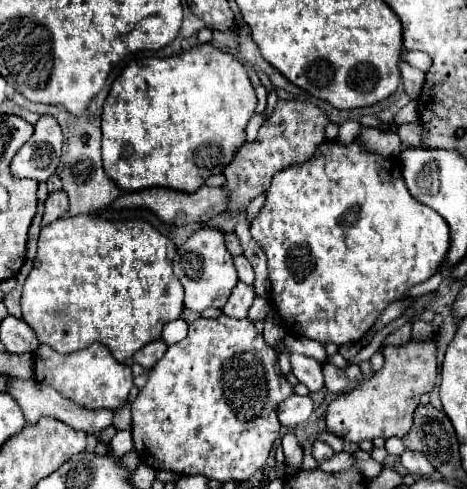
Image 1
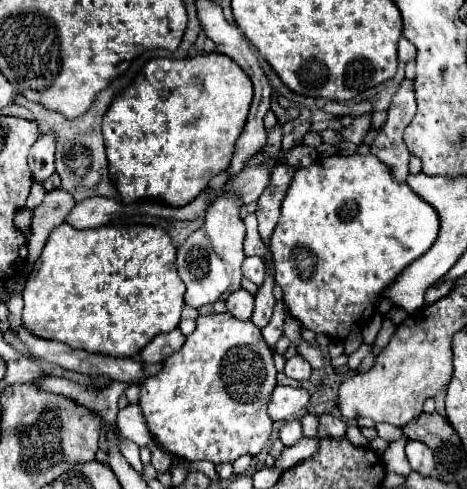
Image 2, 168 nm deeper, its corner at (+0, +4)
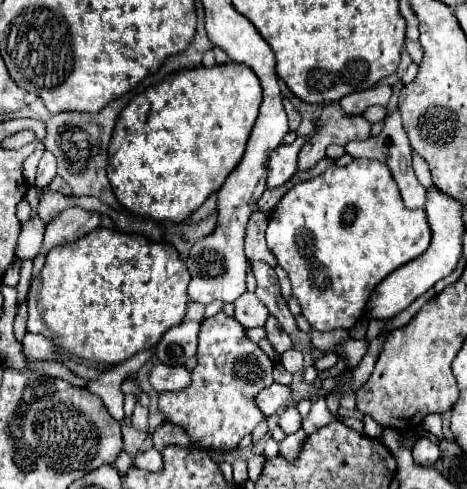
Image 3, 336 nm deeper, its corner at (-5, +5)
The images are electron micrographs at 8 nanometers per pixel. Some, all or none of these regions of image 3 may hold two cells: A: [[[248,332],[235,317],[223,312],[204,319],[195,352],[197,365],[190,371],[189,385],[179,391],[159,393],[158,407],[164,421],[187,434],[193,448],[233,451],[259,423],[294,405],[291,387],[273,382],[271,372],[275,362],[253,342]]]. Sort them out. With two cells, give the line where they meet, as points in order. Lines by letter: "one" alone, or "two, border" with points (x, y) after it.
A: two, border (273, 383), (267, 386), (254, 399), (258, 408), (267, 417)

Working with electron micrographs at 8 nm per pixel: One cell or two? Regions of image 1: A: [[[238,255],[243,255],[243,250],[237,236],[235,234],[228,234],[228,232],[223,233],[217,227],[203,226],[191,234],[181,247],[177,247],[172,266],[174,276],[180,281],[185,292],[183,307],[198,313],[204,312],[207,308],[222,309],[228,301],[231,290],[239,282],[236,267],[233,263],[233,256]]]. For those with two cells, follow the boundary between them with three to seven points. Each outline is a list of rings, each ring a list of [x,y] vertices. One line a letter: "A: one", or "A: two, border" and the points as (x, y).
A: two, border (224, 233), (223, 241), (225, 247), (232, 256)

